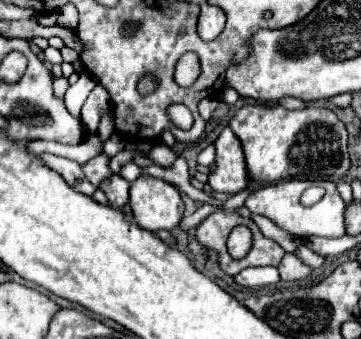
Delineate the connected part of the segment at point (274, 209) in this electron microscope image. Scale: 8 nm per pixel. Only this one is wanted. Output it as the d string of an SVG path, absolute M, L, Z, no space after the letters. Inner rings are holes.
M282 180L282 182L274 182L274 184L266 184L260 190L254 190L248 200L244 202L244 206L254 212L254 214L262 214L266 218L270 218L274 224L278 224L278 228L288 230L288 234L298 236L298 238L308 238L308 236L324 236L324 238L340 238L344 236L344 200L340 198L336 184L322 180L322 188L326 188L324 198L318 204L312 206L304 206L300 202L302 192L308 186L314 186L320 182L312 182L312 180Z

